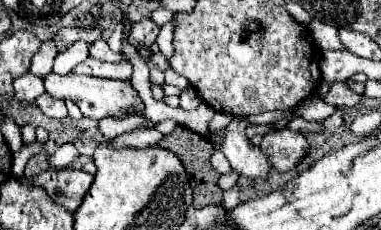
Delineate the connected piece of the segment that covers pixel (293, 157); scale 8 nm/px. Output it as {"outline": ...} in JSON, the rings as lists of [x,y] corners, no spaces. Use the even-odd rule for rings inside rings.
{"outline":[[[282,129],[264,135],[260,149],[266,157],[270,157],[270,163],[276,171],[292,171],[308,155],[310,143],[306,135]]]}

